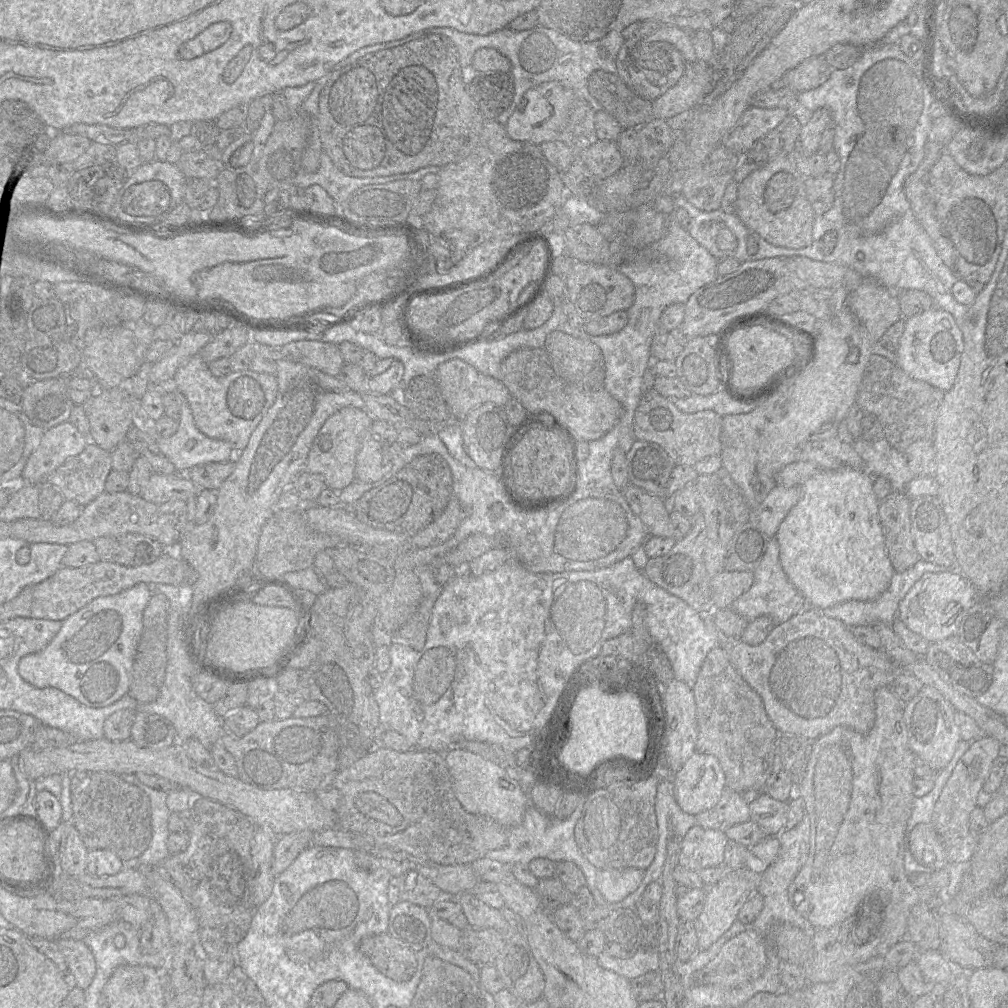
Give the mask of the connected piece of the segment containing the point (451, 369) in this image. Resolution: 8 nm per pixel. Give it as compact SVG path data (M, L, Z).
M454 358L441 363L435 371L434 378L452 416L457 421L463 421L472 409L484 403L504 407L512 397L501 381L479 372L460 359Z

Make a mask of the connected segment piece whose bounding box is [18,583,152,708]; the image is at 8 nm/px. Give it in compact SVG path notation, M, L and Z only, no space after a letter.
M138 583L118 594L94 599L68 616L46 647L20 659L19 676L35 688L56 688L92 708L102 708L119 700L129 690L132 665L143 630L143 611L152 596L151 588Z

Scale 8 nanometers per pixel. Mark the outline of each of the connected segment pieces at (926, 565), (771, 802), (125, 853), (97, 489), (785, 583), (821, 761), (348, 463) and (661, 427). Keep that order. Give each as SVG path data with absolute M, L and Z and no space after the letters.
M920 559L913 567L904 572L895 572L892 576L888 588L877 598L873 600L849 600L838 603L831 607L821 610L824 615L835 618L848 627L852 626L873 626L875 624L890 625L898 616L899 603L913 587L913 585L927 572L945 572L953 570L953 567L944 567Z
M760 792L749 807L750 819L756 822L768 836L780 834L786 829L788 802L776 800L769 794Z
M72 772L71 801L73 809L71 823L88 850L108 850L123 860L125 867L137 866L137 859L148 848L152 839L150 798L143 790L113 773Z
M89 442L81 454L68 459L45 482L59 489L65 501L84 507L105 491L111 470L111 452Z
M774 537L770 538L766 553L755 568L753 576L754 581L751 588L736 599L729 607L749 621L759 616L769 616L776 625L779 625L809 607L806 599L785 575L779 558L779 544Z
M890 685L882 686L878 688L875 692L875 704L876 704L876 718L872 729L865 733L859 733L855 730L845 727L837 726L833 728L827 734L824 734L814 740L814 745L812 749L811 756L809 758L807 767L804 772L800 783L795 787L795 793L799 794L805 802L805 811L811 819L811 840L809 856L800 869L798 875L793 879L794 885L794 895L793 903L797 910L810 922L814 929L825 929L840 924L852 915L856 915L865 906L868 905L869 897L875 894L886 893L887 906L885 909L885 916L882 919L880 916L876 918L873 917L873 908L865 909L863 915L861 916L860 922L864 923L864 929L858 932L860 938L864 941L867 940L867 936L871 932L871 921L880 920L883 923L883 934L881 936L880 943L876 947L876 955L885 956L887 952L895 946L900 940L902 940L907 933L908 918L913 906L921 902L935 902L939 900L938 896L944 894L943 891L937 891L934 889L929 889L928 887L915 888L909 881L908 874L904 869L904 853L905 853L905 840L906 840L906 829L907 822L911 815L914 801L913 793L913 782L916 776L914 775L914 757L915 754L912 752L909 746L908 730L904 720L904 703L895 694L894 690Z
M348 406L337 411L320 428L304 470L320 475L328 488L340 492L355 481L356 456L373 421L374 418L365 409Z
M652 388L642 395L632 429L636 440L660 445L675 465L694 466L706 457L721 454L722 417L713 410L684 413Z

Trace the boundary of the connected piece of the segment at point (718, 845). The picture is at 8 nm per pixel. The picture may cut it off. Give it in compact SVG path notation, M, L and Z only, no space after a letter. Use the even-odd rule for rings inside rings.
M695 825L680 840L679 865L691 871L725 865L728 837L724 829Z

